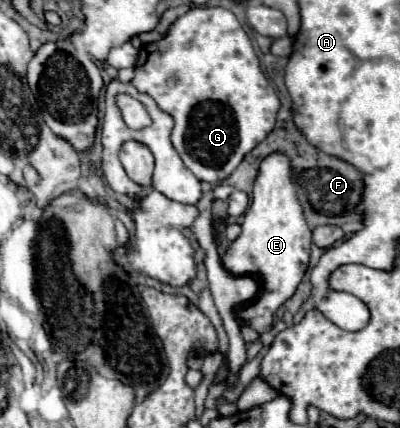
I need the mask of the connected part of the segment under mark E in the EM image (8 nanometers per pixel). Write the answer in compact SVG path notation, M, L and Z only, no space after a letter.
M271 153L261 161L253 185L253 203L243 217L243 231L223 255L223 265L227 271L261 279L261 295L251 305L239 311L239 317L257 333L271 329L275 311L295 293L301 277L307 271L311 255L311 229L297 199L291 171L291 161L283 153Z

